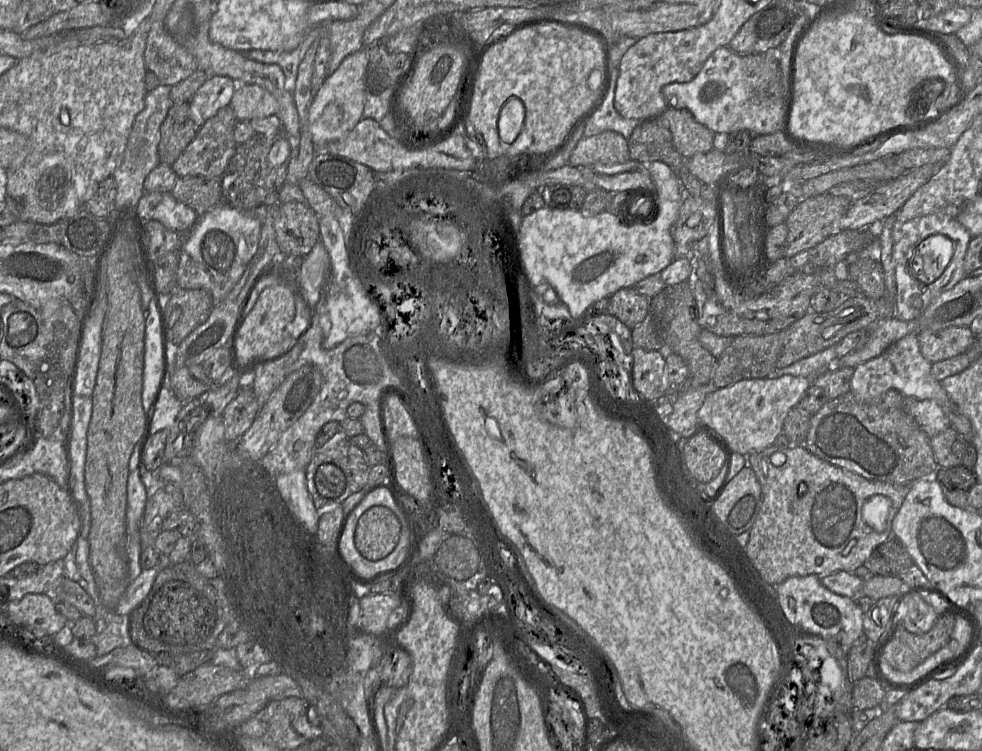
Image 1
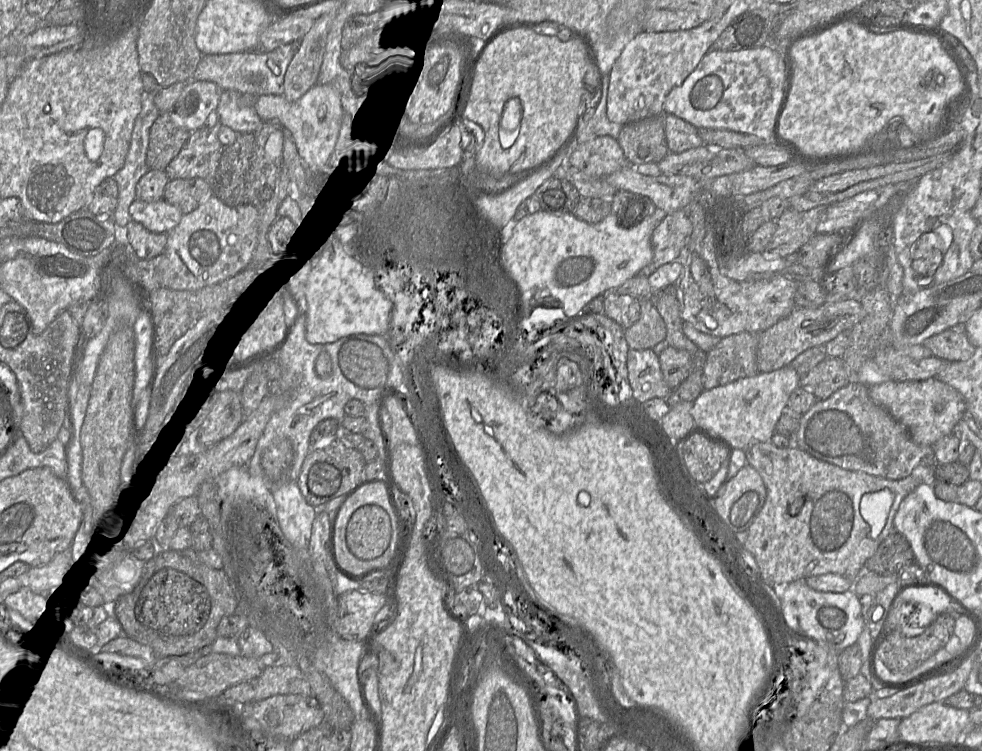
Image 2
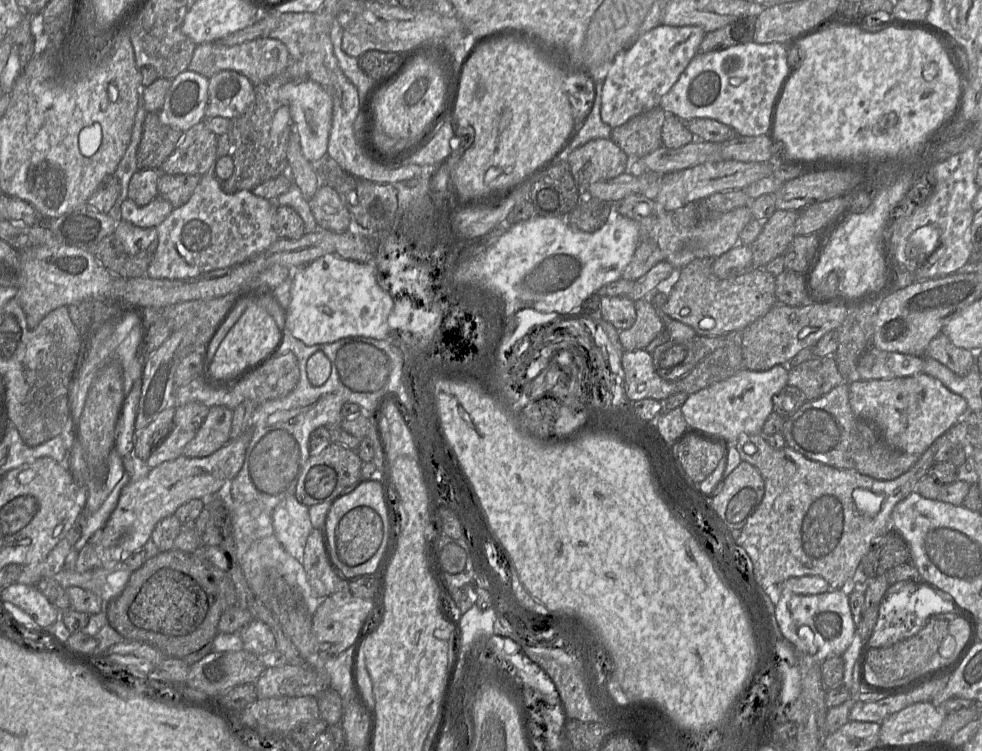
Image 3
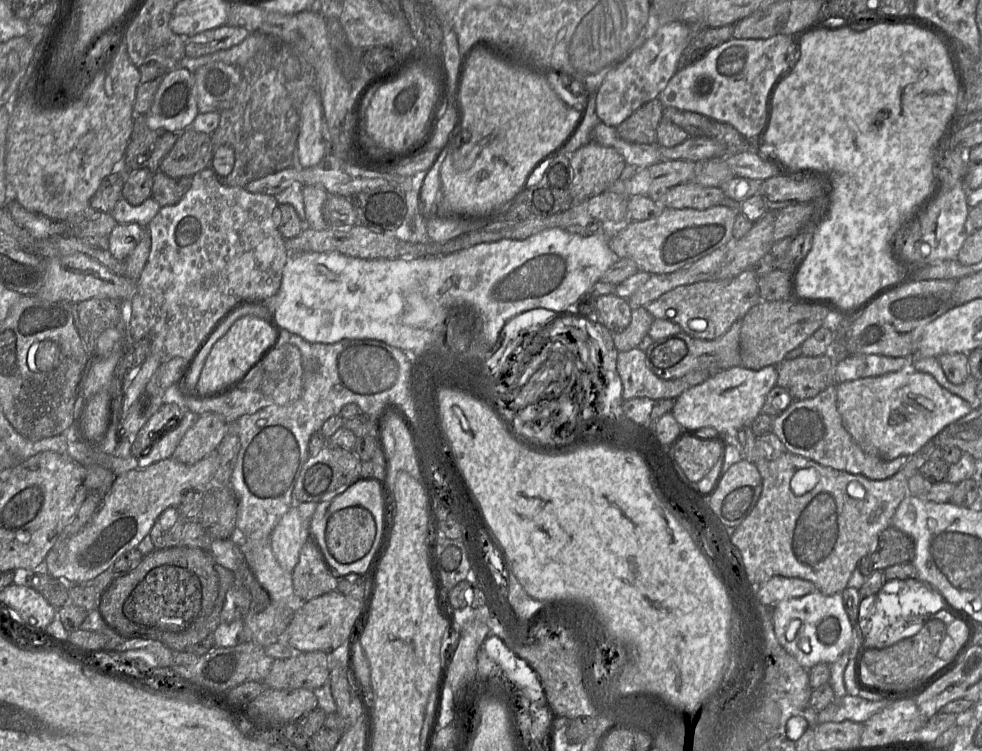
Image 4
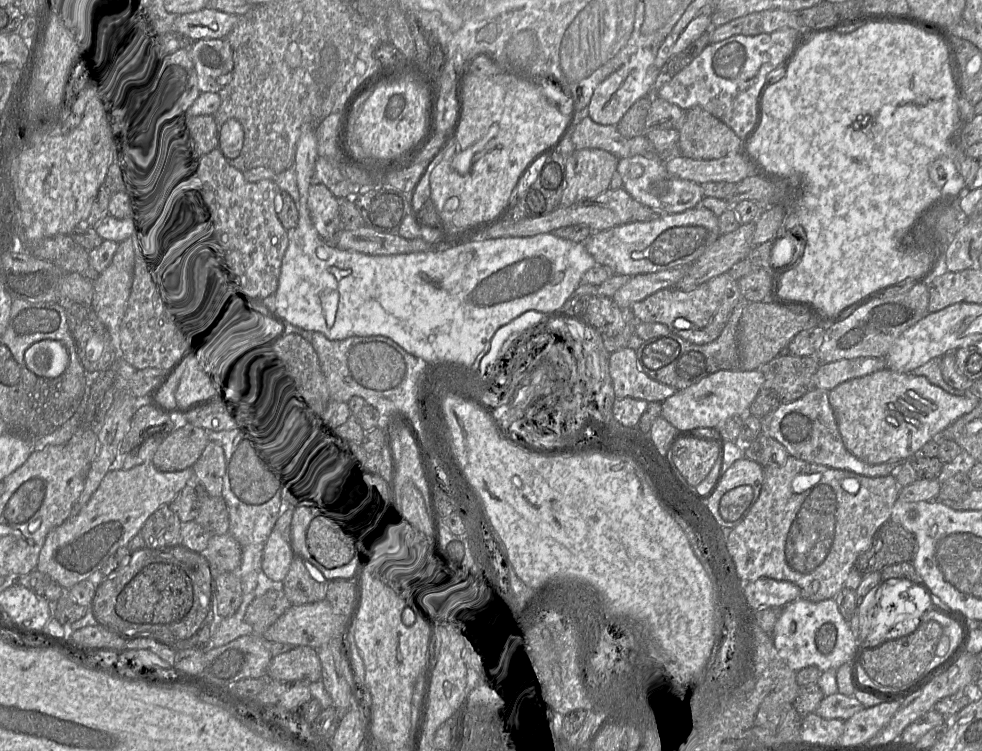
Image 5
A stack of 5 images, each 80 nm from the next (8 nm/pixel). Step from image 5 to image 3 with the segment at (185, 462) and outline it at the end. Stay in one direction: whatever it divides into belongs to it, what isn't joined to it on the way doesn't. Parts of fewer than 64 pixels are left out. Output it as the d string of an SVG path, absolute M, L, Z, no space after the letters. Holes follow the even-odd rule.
M225 406L211 407L195 437L184 447L182 455L202 458L211 455L230 439L233 410Z

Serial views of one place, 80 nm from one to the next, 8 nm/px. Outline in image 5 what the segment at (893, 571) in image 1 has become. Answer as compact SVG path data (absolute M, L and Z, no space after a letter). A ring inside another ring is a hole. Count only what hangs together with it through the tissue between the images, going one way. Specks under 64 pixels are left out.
M891 519L876 531L870 547L854 562L854 569L863 576L884 567L912 563L917 552L913 533Z

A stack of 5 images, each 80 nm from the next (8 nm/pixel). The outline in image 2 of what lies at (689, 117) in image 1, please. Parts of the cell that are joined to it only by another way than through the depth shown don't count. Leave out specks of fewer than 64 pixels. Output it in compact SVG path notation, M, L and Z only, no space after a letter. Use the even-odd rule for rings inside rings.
M673 114L664 115L665 139L669 152L681 153L700 147L703 140L697 127Z

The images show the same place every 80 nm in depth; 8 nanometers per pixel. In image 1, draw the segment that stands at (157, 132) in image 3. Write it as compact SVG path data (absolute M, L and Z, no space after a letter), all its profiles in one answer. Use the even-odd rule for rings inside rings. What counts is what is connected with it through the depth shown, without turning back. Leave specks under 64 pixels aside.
M174 104L161 126L158 147L160 163L173 165L199 131L192 119L190 104Z

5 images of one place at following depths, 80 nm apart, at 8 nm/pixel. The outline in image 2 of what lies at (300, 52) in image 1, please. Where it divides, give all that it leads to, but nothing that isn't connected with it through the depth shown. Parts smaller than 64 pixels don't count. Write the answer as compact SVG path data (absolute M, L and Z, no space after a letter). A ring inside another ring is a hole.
M300 41L297 44L280 45L273 51L254 48L228 54L203 55L191 80L214 82L222 90L235 90L241 94L284 95L284 75L299 49Z

